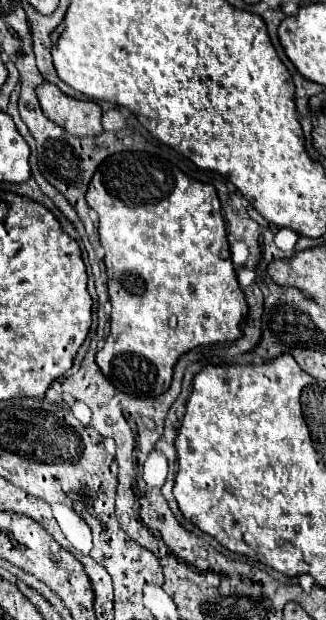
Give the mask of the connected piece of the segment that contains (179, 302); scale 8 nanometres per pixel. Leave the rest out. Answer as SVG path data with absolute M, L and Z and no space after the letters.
M120 153L120 155L108 157L96 169L96 173L90 181L88 193L86 193L86 201L100 215L98 233L100 233L100 245L106 251L104 263L108 269L108 293L110 293L110 303L112 303L112 313L110 313L112 331L106 339L106 345L96 353L96 363L100 367L100 371L104 373L104 377L118 391L122 391L130 397L158 397L164 391L168 391L170 381L172 381L172 371L174 371L174 365L180 359L180 355L184 355L186 351L190 351L198 345L210 345L210 343L218 343L218 341L236 341L244 331L248 311L242 311L242 289L236 281L236 271L234 271L234 263L232 263L232 255L230 255L230 243L226 237L228 235L226 223L220 213L220 201L218 201L216 189L212 185L190 179L176 165L172 165L170 161L166 161L162 157L156 157L150 153Z

